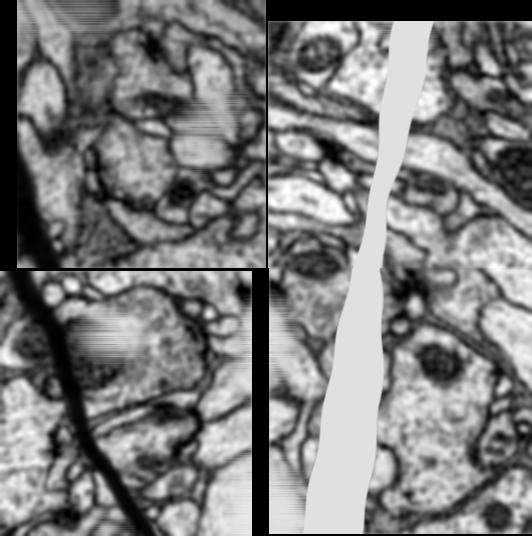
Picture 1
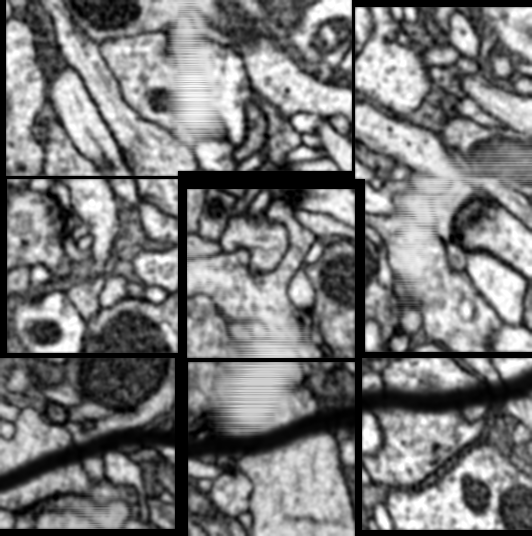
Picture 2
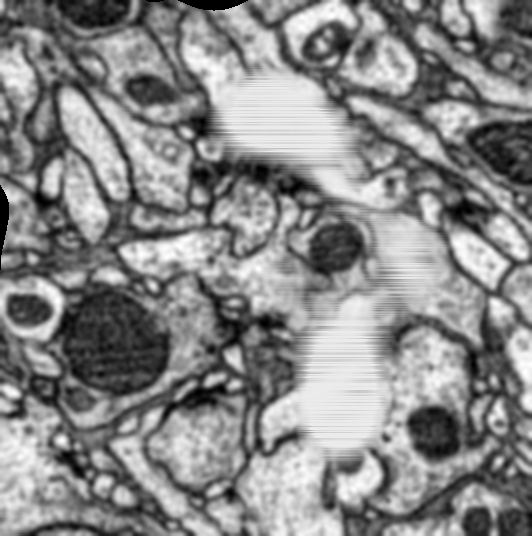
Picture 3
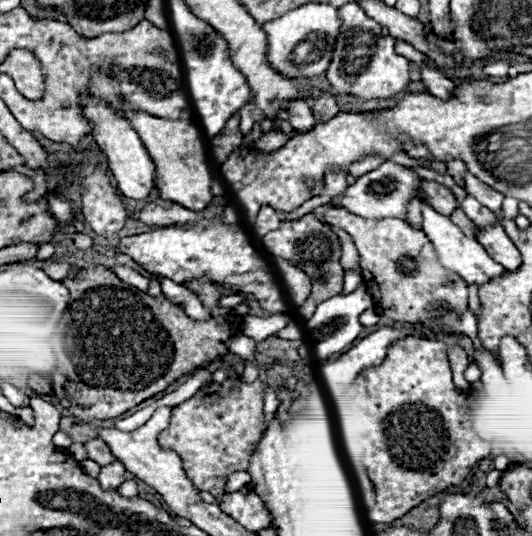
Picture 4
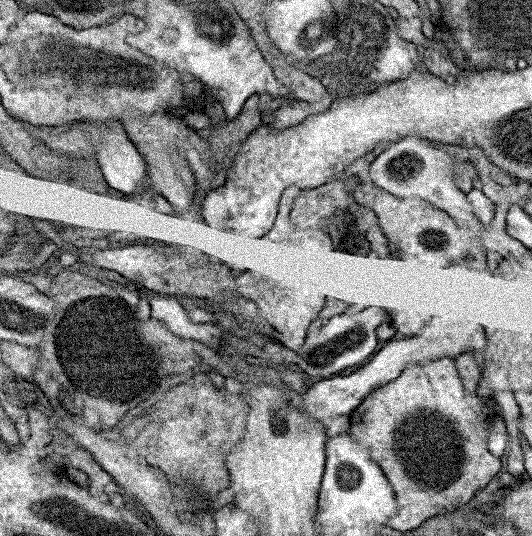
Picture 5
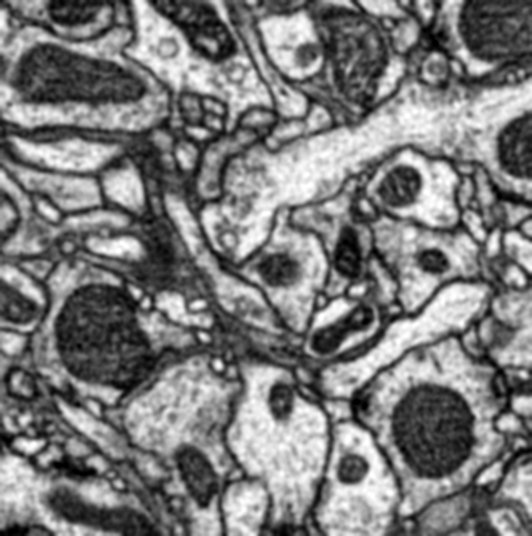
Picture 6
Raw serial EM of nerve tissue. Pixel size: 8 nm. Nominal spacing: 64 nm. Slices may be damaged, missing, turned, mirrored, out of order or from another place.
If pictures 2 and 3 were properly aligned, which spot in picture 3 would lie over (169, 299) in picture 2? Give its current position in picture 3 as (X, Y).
(160, 290)

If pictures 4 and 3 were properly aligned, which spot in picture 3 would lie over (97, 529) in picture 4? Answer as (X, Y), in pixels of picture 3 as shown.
(91, 531)

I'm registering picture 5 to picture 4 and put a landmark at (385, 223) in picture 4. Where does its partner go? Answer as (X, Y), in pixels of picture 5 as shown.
(407, 199)

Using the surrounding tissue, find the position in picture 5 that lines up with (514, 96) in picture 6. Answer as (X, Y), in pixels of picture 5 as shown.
(516, 87)

